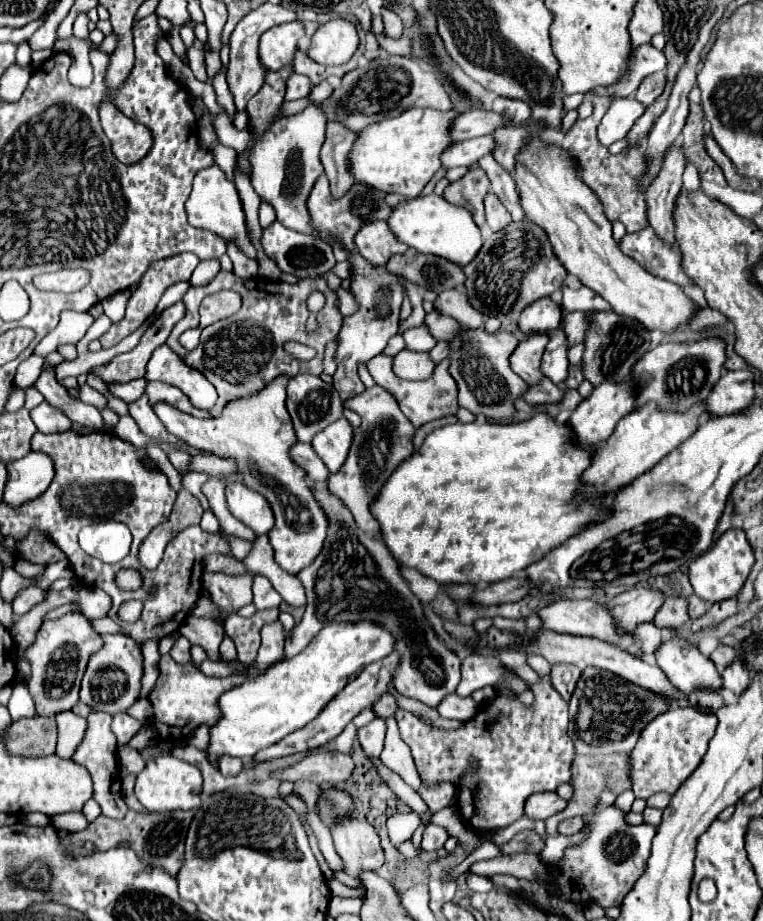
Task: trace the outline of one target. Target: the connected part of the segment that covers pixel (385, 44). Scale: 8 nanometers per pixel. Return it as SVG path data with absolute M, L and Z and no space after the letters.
M375 34L375 38L377 38L377 42L381 44L381 48L387 50L389 54L415 58L415 56L411 56L411 40L407 40L405 34L403 34L401 38L395 38L395 40L391 40L387 34Z

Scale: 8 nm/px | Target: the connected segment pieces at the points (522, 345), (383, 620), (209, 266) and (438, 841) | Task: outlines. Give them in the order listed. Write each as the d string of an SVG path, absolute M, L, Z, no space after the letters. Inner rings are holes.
M533 334L527 340L519 342L511 356L511 368L515 374L519 374L529 386L539 384L543 378L541 372L541 356L545 350L545 344L549 342L547 334Z
M311 486L311 492L317 504L323 508L323 514L327 516L327 540L315 562L311 562L297 574L307 592L307 606L301 624L287 632L285 654L281 660L293 658L303 652L303 648L307 648L307 644L327 624L371 620L393 634L393 650L403 656L403 664L399 664L399 672L395 672L393 680L397 692L437 708L437 704L447 694L455 692L461 680L461 658L453 650L443 646L437 632L425 618L423 604L411 592L409 584L401 576L397 560L389 554L385 544L379 538L365 534L355 524L351 510L343 504L343 500L339 500L339 496L331 494L329 488L317 490L315 486ZM385 612L387 616L381 616Z
M203 260L197 268L195 268L195 272L193 272L193 276L189 278L189 284L195 288L195 286L207 286L215 276L217 276L217 272L219 272L219 260Z
M429 824L429 826L425 828L425 832L423 832L423 842L421 842L421 846L423 846L425 850L439 850L439 848L443 848L443 844L447 842L447 838L449 838L449 834L447 834L445 828L435 826L435 824Z

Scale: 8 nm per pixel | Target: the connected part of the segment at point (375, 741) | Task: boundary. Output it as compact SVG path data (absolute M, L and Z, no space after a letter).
M375 718L371 724L357 730L359 744L367 756L379 756L383 750L383 738L385 738L385 720Z

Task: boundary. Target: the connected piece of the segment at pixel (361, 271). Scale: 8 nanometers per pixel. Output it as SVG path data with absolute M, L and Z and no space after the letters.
M355 252L349 260L355 268L351 294L361 304L361 308L359 312L345 318L343 328L337 336L339 348L337 348L337 372L333 374L333 386L339 392L343 402L355 398L357 394L365 390L363 382L357 376L357 364L381 354L383 348L387 346L387 340L399 332L399 310L403 302L403 290L399 286L399 276L389 274L389 272L379 272L369 262L365 262L359 256L359 252Z

